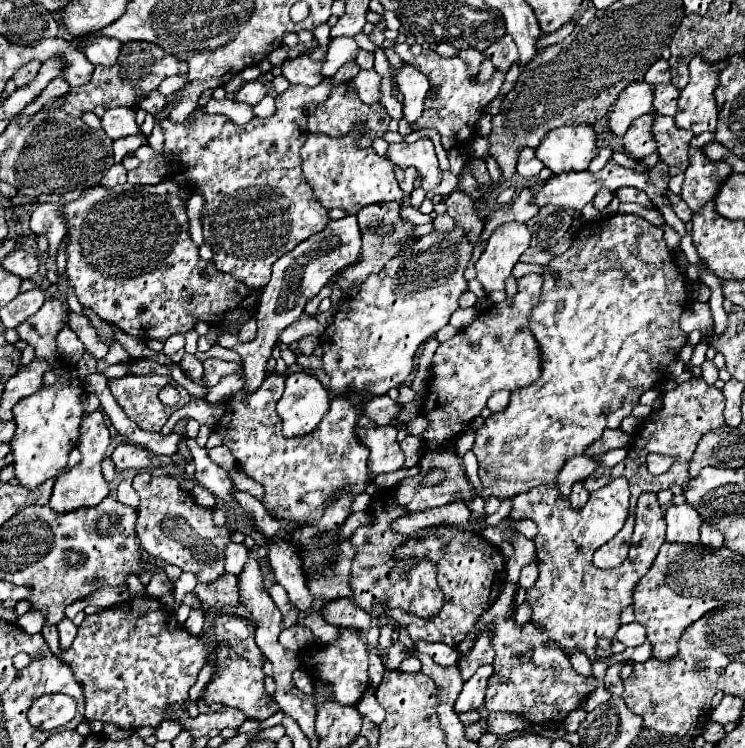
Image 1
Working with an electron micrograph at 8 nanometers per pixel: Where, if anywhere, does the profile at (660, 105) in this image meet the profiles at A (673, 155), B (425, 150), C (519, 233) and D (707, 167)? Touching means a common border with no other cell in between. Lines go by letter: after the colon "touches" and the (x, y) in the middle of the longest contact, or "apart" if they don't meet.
A: touches (667, 115)
B: apart
C: apart
D: apart

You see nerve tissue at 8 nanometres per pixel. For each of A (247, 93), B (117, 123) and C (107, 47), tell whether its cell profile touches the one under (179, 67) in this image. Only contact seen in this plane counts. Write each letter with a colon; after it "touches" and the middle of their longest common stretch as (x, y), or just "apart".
A: apart
B: touches (116, 107)
C: touches (114, 61)

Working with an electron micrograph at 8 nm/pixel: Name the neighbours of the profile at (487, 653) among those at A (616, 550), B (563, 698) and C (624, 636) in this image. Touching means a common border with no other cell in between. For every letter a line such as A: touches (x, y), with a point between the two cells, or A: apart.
A: apart
B: touches (491, 641)
C: apart

